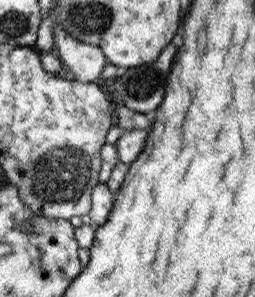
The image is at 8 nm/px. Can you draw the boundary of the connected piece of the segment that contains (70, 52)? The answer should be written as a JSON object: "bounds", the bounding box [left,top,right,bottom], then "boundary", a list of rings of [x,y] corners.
{"bounds":[55,28,109,83],"boundary":[[[59,28],[55,33],[55,49],[63,67],[72,79],[100,83],[101,71],[109,63],[99,47],[77,41],[69,32]]]}

